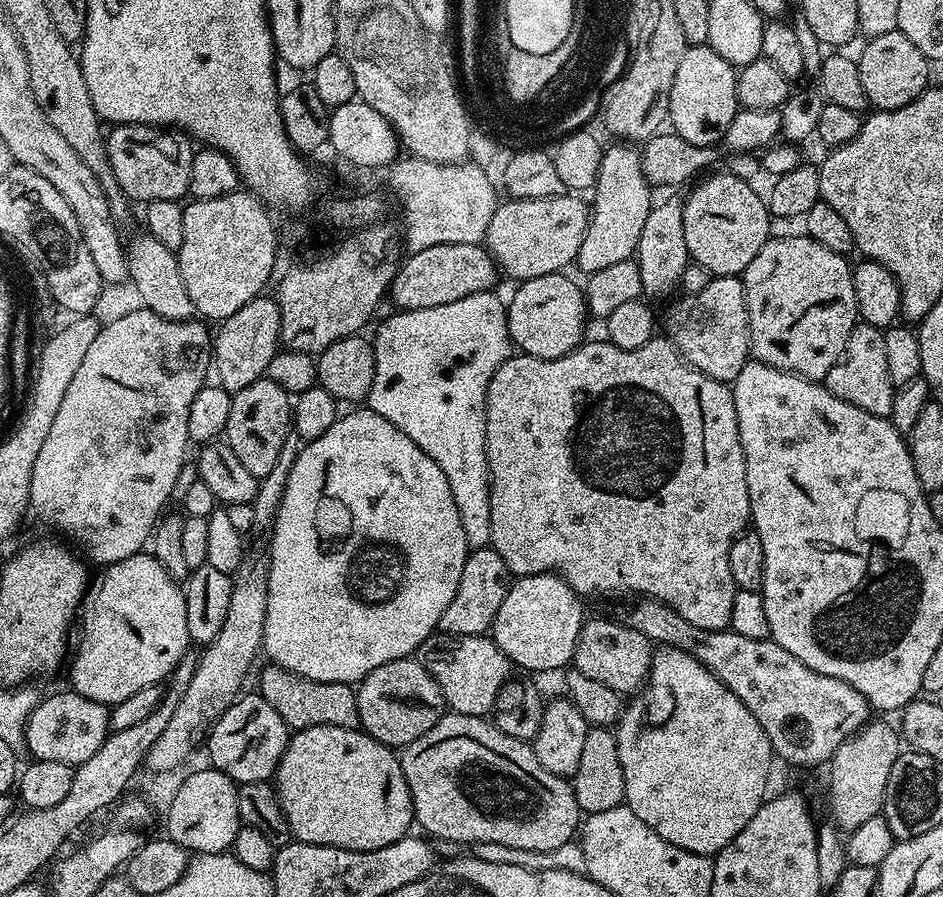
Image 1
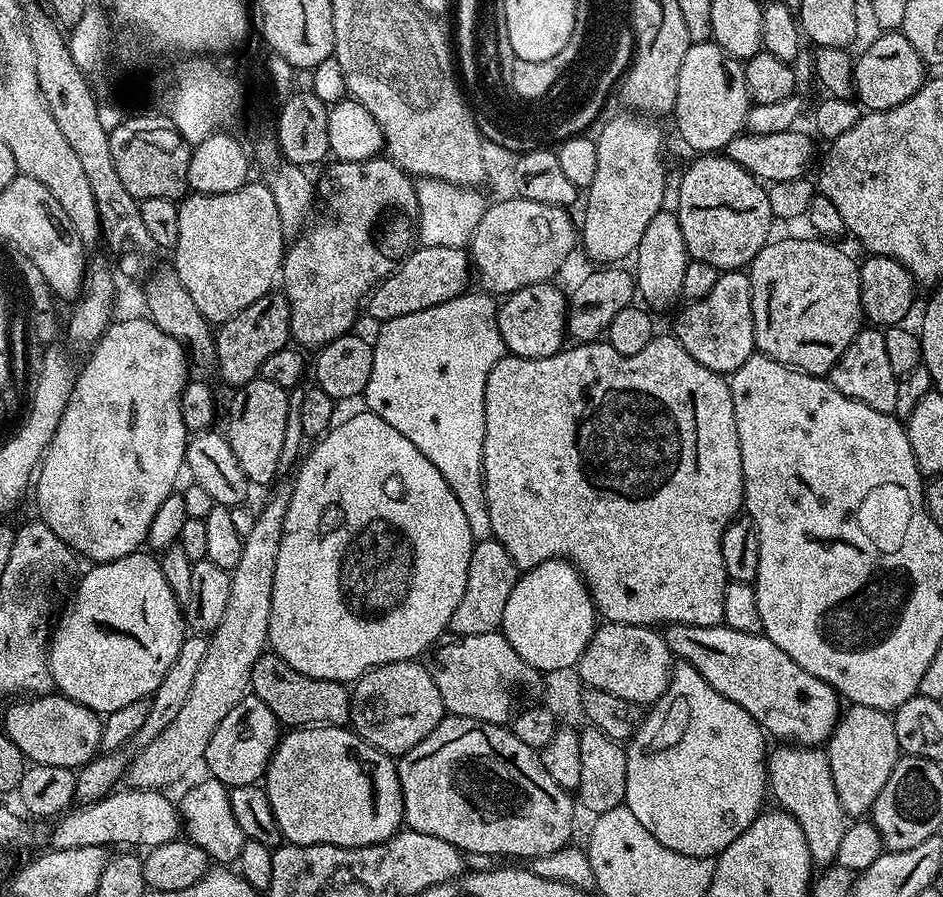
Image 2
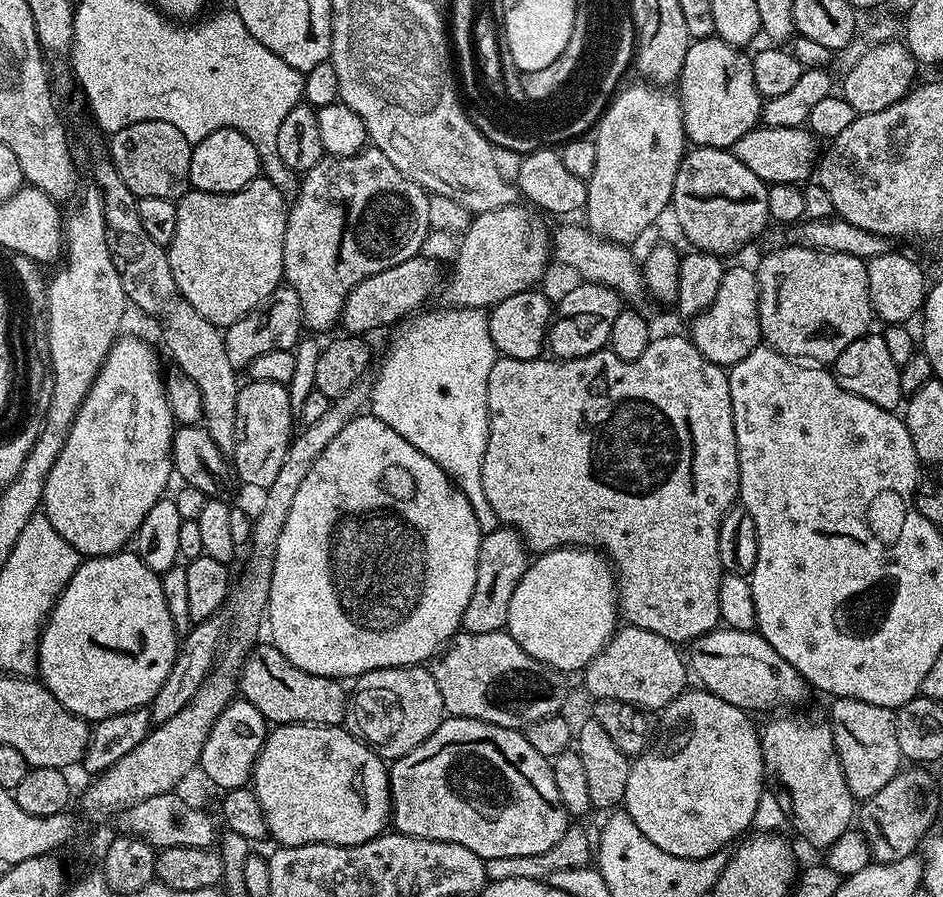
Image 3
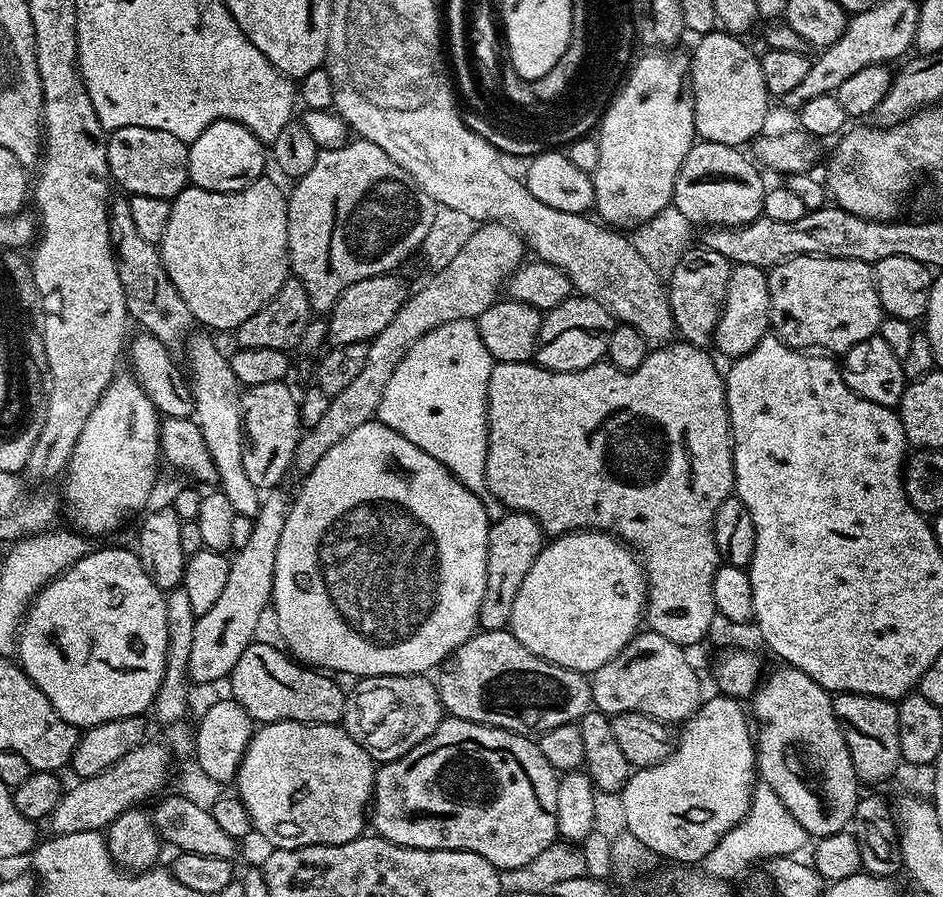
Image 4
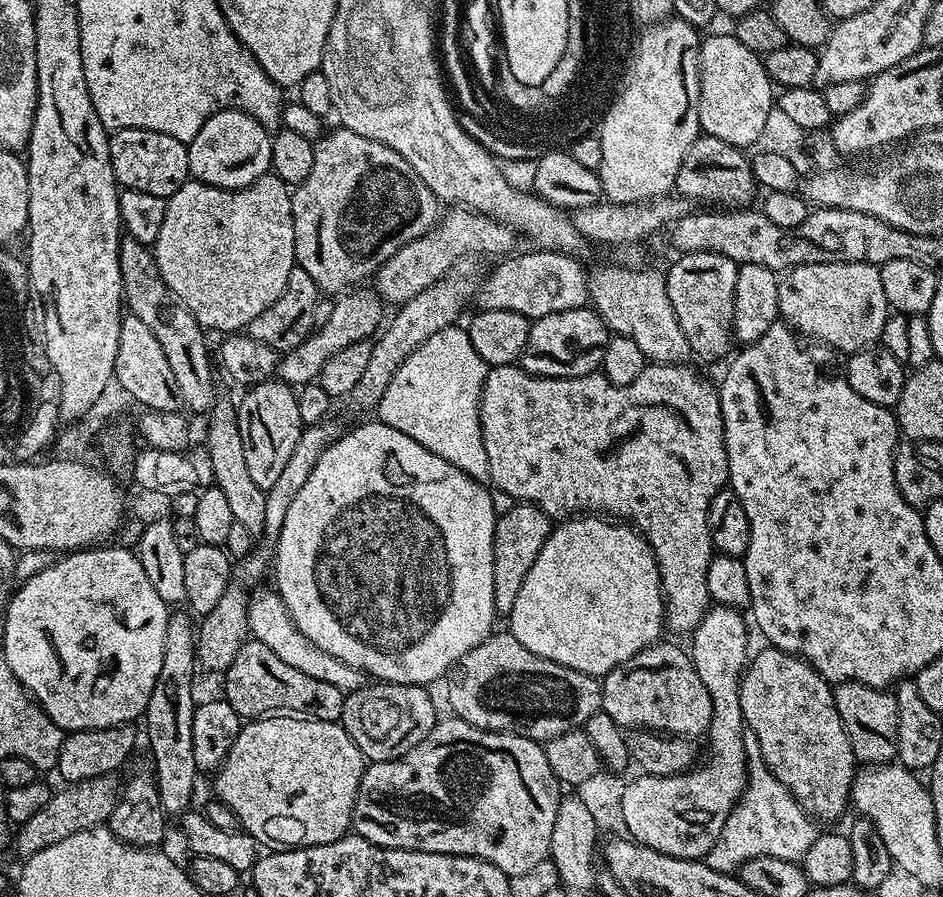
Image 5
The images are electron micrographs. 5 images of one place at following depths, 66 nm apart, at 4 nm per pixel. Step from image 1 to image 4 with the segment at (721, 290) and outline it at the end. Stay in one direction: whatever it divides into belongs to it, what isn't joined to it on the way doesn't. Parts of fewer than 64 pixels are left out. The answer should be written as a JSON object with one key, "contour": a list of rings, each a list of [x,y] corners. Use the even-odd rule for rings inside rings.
{"contour":[[[749,264],[735,265],[730,274],[722,314],[712,335],[715,351],[720,351],[722,355],[728,356],[727,358],[739,358],[750,354],[750,350],[754,350],[754,346],[758,346],[758,342],[762,342],[762,338],[769,335],[771,323],[767,271]]]}

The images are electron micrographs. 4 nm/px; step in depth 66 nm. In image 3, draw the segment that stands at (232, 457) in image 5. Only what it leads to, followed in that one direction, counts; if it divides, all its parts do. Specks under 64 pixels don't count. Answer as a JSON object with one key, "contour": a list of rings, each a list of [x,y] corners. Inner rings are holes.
{"contour":[[[182,298],[168,305],[163,313],[164,344],[172,355],[172,360],[179,371],[186,373],[198,386],[198,394],[202,394],[202,410],[204,419],[202,426],[214,438],[214,446],[218,446],[226,454],[234,450],[236,441],[236,407],[241,381],[236,380],[237,368],[226,355],[226,346],[221,329],[211,324],[194,306],[190,306]]]}

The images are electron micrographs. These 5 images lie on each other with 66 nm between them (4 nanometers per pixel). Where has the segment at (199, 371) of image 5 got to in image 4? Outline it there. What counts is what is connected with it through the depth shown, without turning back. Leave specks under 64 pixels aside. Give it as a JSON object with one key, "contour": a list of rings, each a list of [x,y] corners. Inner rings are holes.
{"contour":[[[127,199],[111,201],[108,210],[108,225],[110,226],[112,253],[118,270],[118,282],[122,282],[122,294],[126,298],[129,317],[135,323],[137,320],[143,331],[158,338],[162,346],[166,346],[169,350],[183,349],[193,329],[194,321],[186,302],[182,302],[182,294],[174,290],[174,282],[170,282],[166,274],[159,247],[146,242],[146,238],[138,234]]]}

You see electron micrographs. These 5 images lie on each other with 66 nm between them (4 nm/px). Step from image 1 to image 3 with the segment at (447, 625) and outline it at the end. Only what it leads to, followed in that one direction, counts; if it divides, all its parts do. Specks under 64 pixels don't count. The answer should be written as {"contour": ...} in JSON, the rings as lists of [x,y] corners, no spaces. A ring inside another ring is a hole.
{"contour":[[[501,526],[485,532],[480,538],[478,550],[478,578],[474,580],[474,594],[466,606],[463,631],[470,634],[490,634],[507,629],[510,614],[510,598],[514,598],[514,586],[522,582],[530,563],[530,549],[514,528]]]}

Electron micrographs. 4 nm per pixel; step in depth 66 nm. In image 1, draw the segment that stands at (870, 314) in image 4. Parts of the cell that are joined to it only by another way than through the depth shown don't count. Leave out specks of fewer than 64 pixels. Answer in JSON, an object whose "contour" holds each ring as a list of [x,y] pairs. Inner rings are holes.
{"contour":[[[807,234],[799,235],[770,238],[762,250],[754,254],[754,262],[750,262],[742,273],[748,311],[748,343],[751,359],[760,360],[766,366],[783,372],[792,372],[806,380],[820,382],[846,350],[846,342],[858,323],[853,265],[848,264],[848,256],[826,250],[826,246],[810,239]]]}

